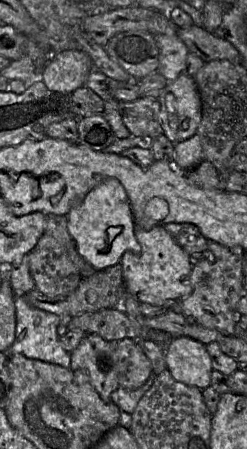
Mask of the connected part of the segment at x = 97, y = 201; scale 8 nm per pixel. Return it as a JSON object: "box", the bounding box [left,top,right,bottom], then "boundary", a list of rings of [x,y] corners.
{"box":[68,179,141,270],"boundary":[[[107,179],[89,191],[73,206],[68,215],[68,231],[79,254],[95,270],[102,270],[119,263],[126,251],[141,252],[136,239],[136,223],[125,189],[116,179]]]}

